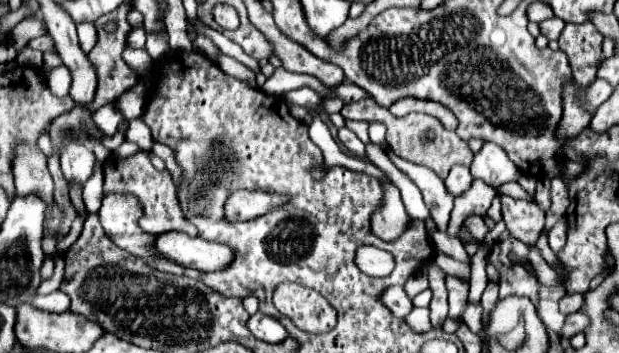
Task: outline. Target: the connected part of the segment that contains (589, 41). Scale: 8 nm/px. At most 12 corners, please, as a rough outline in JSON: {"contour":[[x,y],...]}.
{"contour":[[566,23],[560,49],[580,87],[596,79],[602,33],[592,23]]}

